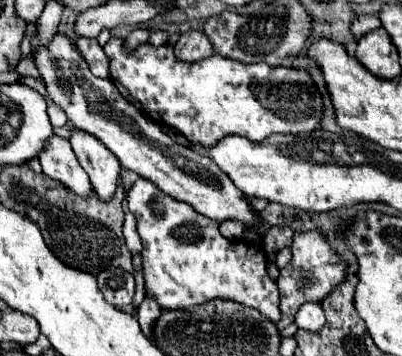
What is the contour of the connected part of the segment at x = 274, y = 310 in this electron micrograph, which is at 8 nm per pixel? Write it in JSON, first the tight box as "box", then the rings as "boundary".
{"box":[127,179,281,323],"boundary":[[[137,179],[133,183],[133,187],[129,189],[127,193],[127,207],[129,211],[137,217],[137,233],[143,241],[143,279],[145,279],[145,295],[155,299],[157,305],[161,307],[161,311],[173,311],[173,309],[187,309],[191,305],[201,305],[201,303],[207,303],[209,299],[229,299],[229,301],[235,301],[235,303],[243,303],[245,307],[251,307],[251,309],[257,309],[261,315],[265,315],[267,319],[271,319],[273,323],[277,323],[281,319],[281,311],[279,311],[279,289],[277,289],[277,283],[267,275],[267,257],[265,257],[265,251],[261,245],[255,245],[255,243],[247,243],[247,241],[235,241],[235,239],[225,239],[221,233],[219,233],[219,221],[215,219],[209,219],[197,211],[193,211],[193,207],[189,207],[189,203],[183,203],[183,201],[177,201],[173,199],[171,195],[165,195],[163,191],[157,191],[157,187],[145,179]]]}

